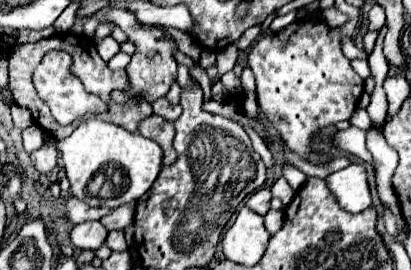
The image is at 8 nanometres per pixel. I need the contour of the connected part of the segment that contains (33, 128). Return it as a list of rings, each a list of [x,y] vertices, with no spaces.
[[[33,124],[22,132],[23,145],[29,154],[44,143],[44,132],[40,128],[37,124]]]

